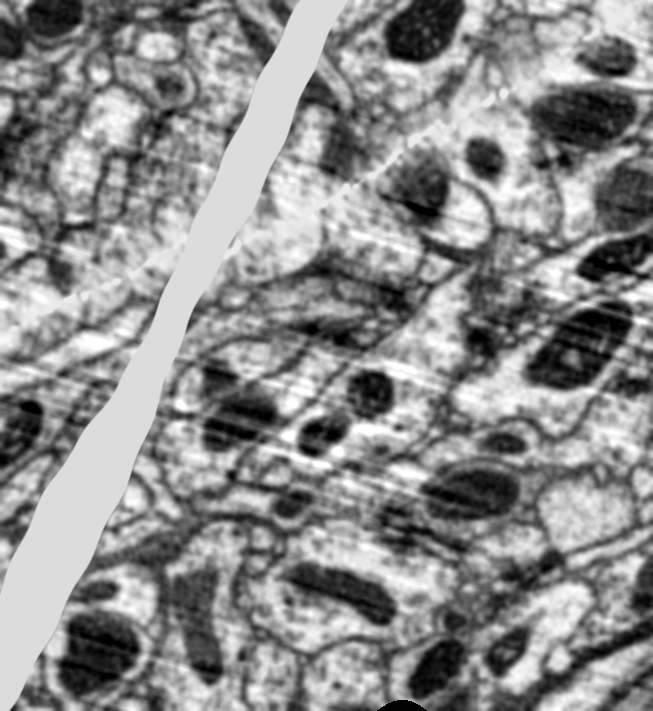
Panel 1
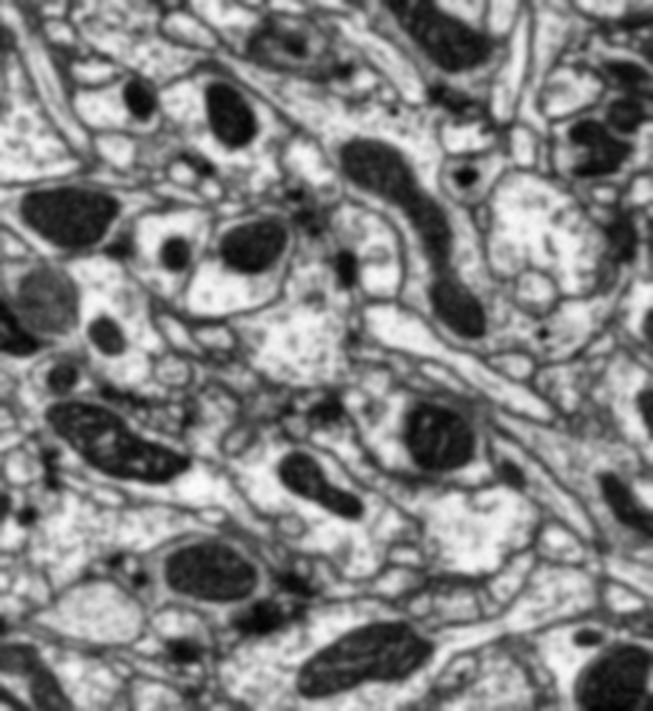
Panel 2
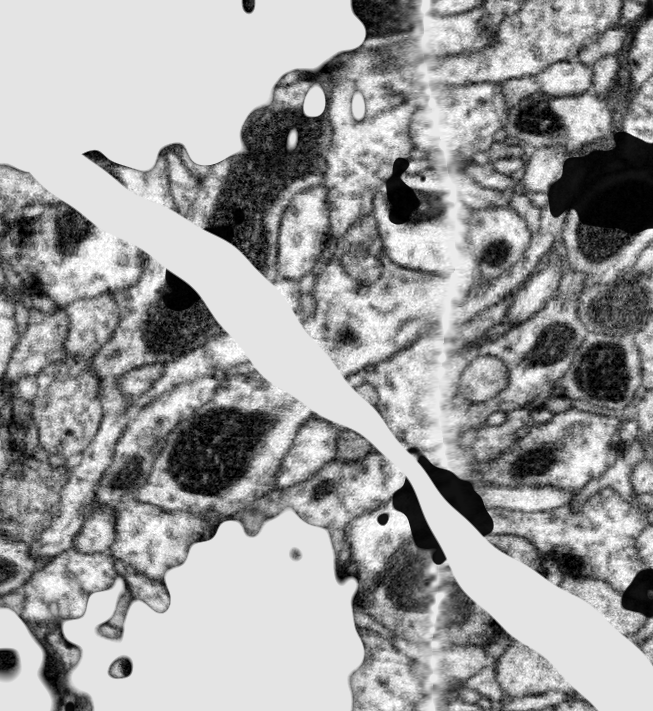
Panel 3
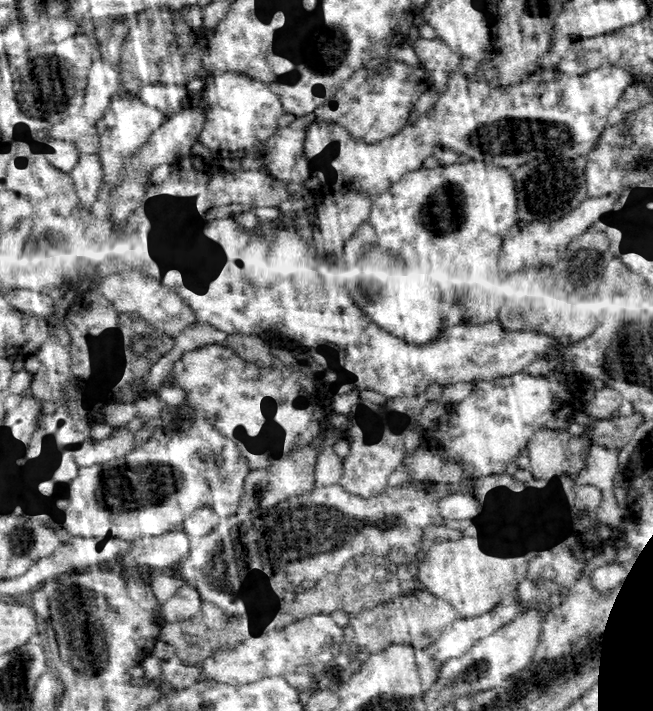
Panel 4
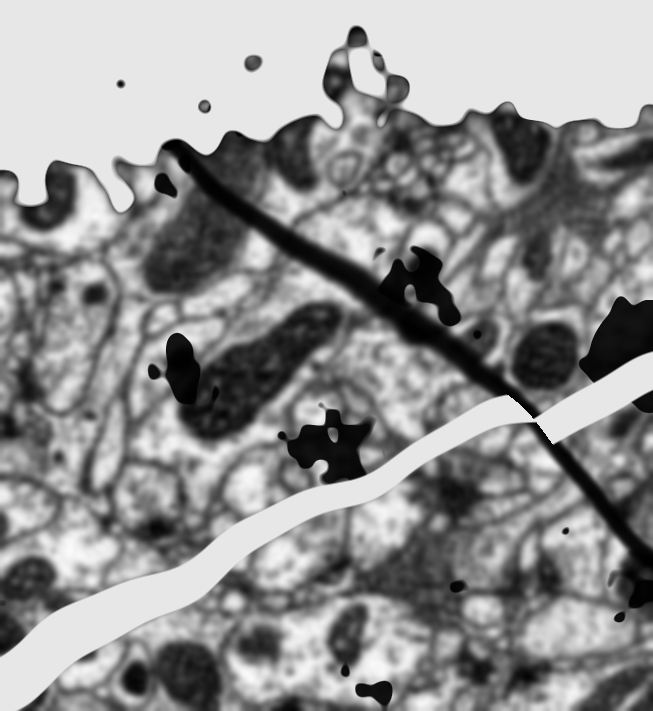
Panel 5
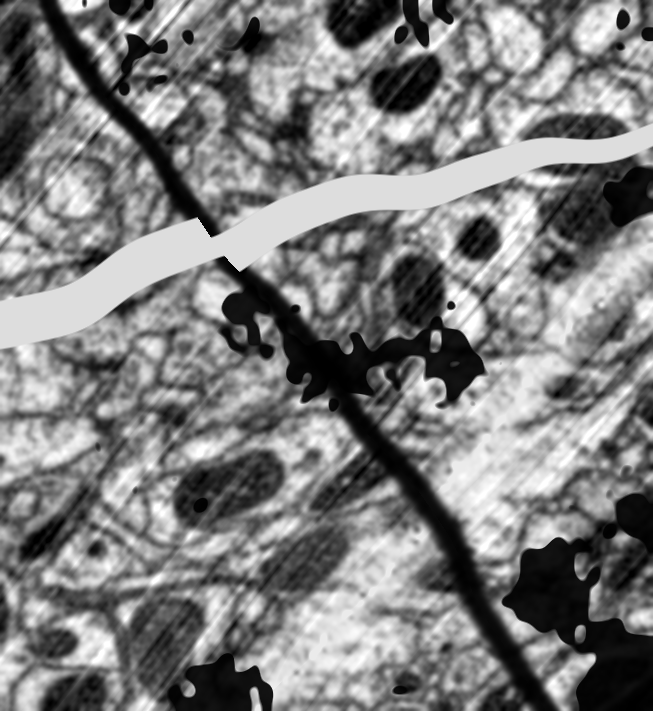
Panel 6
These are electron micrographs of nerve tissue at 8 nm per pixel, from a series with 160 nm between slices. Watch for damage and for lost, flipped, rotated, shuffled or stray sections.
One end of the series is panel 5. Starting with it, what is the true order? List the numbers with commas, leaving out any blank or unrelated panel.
5, 3, 2, 1, 6, 4

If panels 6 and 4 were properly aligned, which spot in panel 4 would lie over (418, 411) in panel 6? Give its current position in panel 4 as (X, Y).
(374, 387)

